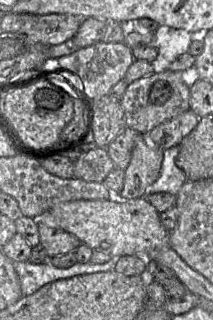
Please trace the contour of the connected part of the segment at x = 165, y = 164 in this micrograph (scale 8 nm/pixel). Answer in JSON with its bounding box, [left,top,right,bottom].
[147,146,188,195]

